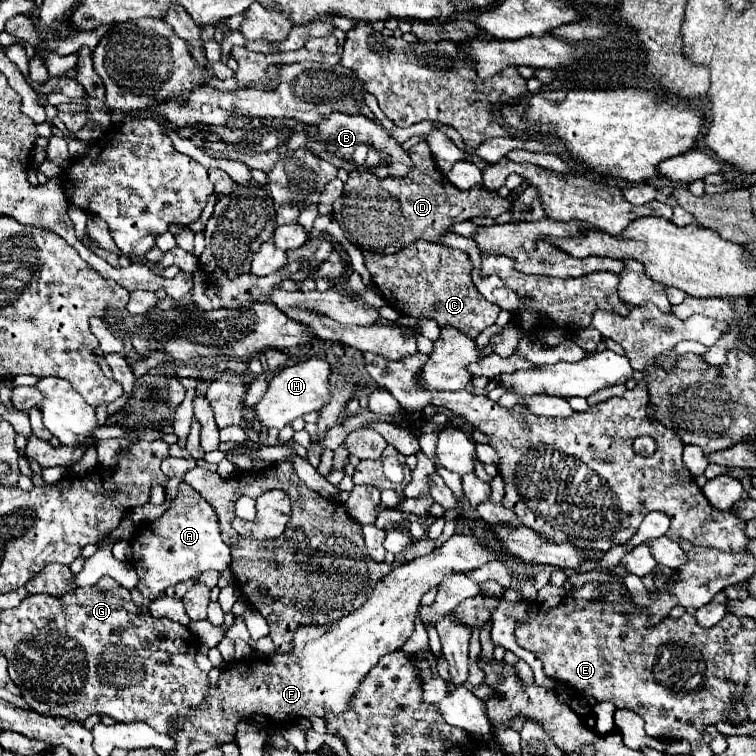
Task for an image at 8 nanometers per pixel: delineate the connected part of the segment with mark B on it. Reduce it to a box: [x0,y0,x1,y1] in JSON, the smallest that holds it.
[307,112,413,178]

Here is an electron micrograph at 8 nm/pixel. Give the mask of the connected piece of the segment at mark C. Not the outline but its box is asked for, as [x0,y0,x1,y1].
[363,240,501,338]

